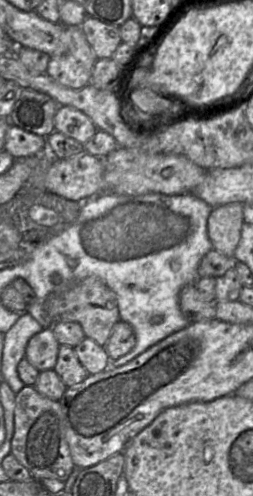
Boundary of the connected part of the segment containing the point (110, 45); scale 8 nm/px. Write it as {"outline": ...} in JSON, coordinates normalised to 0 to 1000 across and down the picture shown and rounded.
{"outline":[[[340,32],[320,56],[383,119],[443,117],[482,87],[470,54],[415,48],[368,34]]]}

